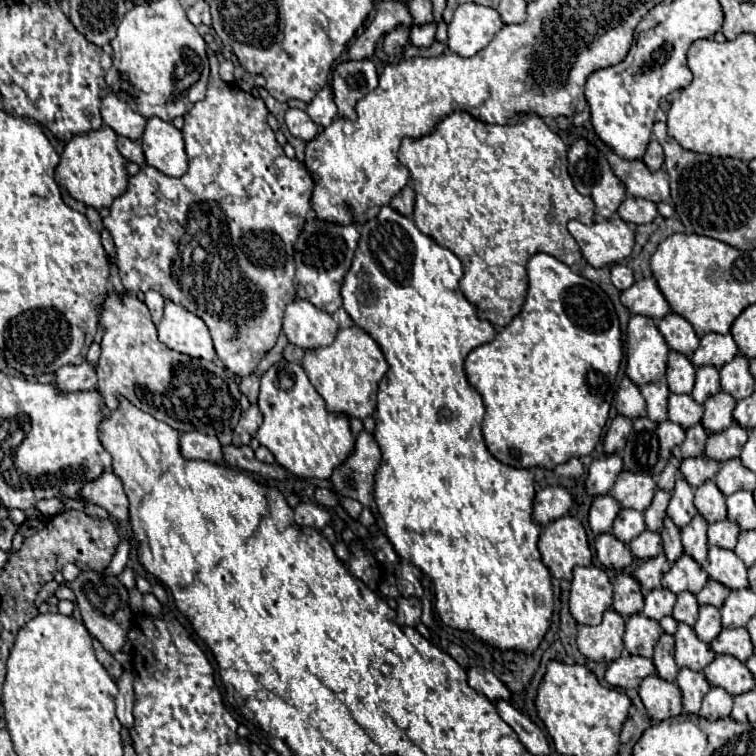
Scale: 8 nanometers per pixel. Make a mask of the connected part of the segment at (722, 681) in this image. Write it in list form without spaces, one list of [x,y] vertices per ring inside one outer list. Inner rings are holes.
[[[727,654],[717,656],[703,670],[703,674],[711,686],[719,686],[719,688],[727,690],[731,696],[739,696],[743,692],[749,692],[755,686],[753,674],[747,670],[747,666]]]

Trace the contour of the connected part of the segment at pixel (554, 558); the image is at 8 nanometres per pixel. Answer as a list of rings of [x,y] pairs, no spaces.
[[[563,516],[541,530],[539,552],[555,578],[571,580],[575,566],[591,566],[585,528],[573,516]]]

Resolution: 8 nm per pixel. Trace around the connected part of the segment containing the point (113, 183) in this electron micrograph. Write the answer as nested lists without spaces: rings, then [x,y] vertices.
[[[109,126],[75,136],[63,150],[61,162],[55,168],[55,182],[69,190],[69,194],[93,208],[111,206],[127,188],[127,160],[117,150],[117,134]]]

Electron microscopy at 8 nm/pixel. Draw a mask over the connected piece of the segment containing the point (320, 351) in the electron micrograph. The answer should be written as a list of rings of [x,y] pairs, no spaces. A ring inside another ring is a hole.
[[[351,326],[339,330],[331,346],[305,350],[303,368],[315,390],[325,398],[327,410],[331,414],[343,414],[347,418],[359,420],[373,416],[377,406],[377,386],[387,372],[387,360],[381,354],[377,342],[365,330]]]

